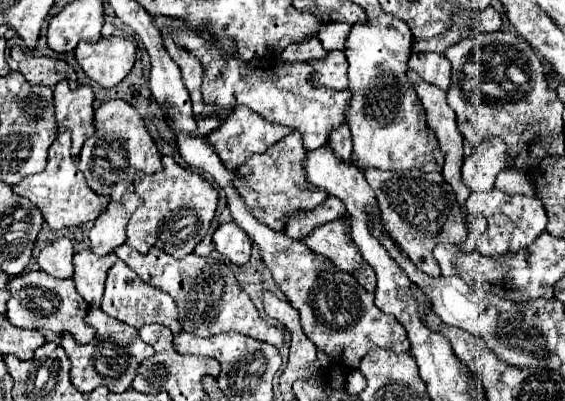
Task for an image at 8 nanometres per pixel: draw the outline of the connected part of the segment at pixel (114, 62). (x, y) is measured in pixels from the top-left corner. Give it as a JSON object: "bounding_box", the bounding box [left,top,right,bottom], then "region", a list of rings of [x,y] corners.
{"bounding_box":[75,37,135,89],"region":[[[109,37],[99,43],[79,43],[75,59],[89,79],[103,89],[111,89],[133,69],[135,45],[123,37]]]}

